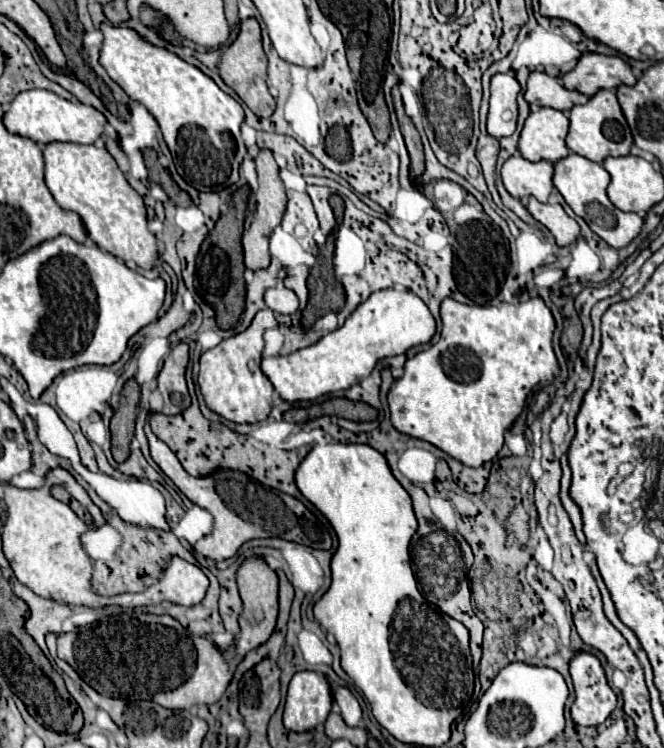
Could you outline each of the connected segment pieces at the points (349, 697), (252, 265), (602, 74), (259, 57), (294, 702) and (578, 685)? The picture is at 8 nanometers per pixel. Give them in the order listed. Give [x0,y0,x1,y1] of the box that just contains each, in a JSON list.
[[334,688,362,726],[242,150,286,270],[562,54,636,96],[218,18,276,118],[284,672,332,732],[570,652,616,726]]

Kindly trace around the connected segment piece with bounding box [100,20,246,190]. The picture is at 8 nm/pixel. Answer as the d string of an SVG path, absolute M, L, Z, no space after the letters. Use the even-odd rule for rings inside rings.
M108 20L100 24L104 34L104 46L100 50L100 64L106 68L108 76L132 98L146 106L146 110L156 118L160 124L164 142L168 144L178 174L190 182L196 190L222 190L238 180L238 164L244 158L242 138L240 138L240 124L244 122L242 106L222 92L210 76L206 76L200 68L184 62L174 52L152 46L146 42L136 30L126 26L114 26Z

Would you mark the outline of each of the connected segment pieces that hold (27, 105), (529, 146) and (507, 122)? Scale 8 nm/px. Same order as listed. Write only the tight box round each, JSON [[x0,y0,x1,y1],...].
[[4,90,106,144],[520,108,568,162],[488,74,520,138]]

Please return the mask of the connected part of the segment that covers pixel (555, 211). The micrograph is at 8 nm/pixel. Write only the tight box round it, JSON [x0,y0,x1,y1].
[526,198,580,248]

